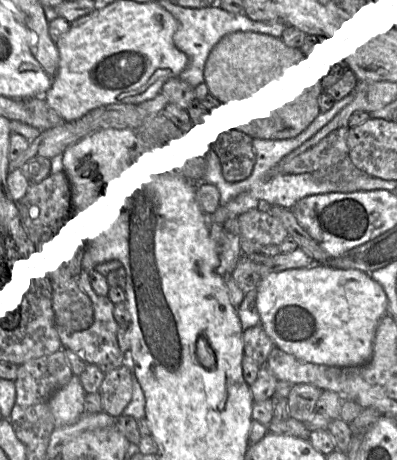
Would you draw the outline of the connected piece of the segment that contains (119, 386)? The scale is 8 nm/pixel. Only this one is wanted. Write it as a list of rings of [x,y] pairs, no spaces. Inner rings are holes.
[[[122,365],[106,372],[98,394],[102,411],[114,418],[121,416],[132,398],[132,371]]]

